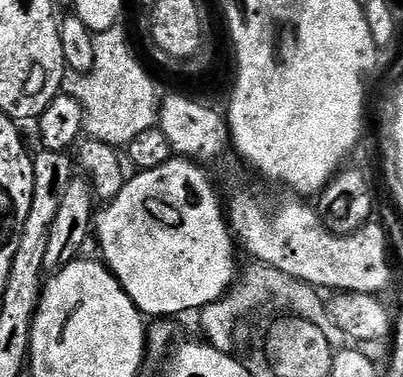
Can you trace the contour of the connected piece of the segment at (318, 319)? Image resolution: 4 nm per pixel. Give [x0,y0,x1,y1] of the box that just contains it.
[199,267,350,354]

